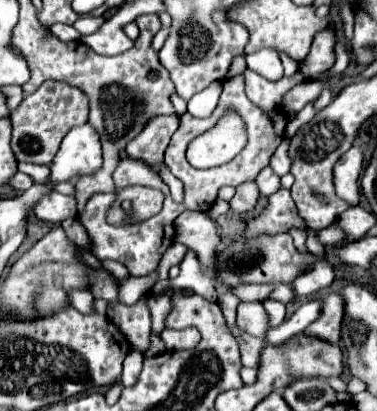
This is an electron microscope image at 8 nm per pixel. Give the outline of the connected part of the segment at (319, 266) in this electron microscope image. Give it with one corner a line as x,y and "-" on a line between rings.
307,228
306,246
309,252
316,256
316,262
314,262
314,270
312,272
298,276
290,284
290,288
294,290
296,296
308,296
312,292
318,292
318,290
326,288
326,286
330,286
332,280
334,280
334,268
326,260
325,249
316,238
315,230
310,228

